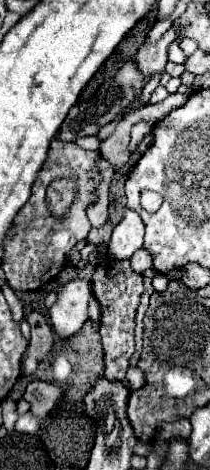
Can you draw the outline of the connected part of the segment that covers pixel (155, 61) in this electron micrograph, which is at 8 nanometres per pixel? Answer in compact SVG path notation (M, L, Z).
M171 27L157 43L143 43L135 55L135 61L145 75L145 79L151 79L155 73L163 71L167 65L167 49L173 41L177 41L177 31Z

